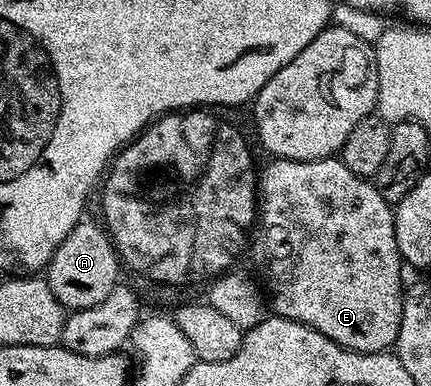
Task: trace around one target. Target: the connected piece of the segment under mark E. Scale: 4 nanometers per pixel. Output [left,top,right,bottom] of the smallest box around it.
[251,156,403,354]

